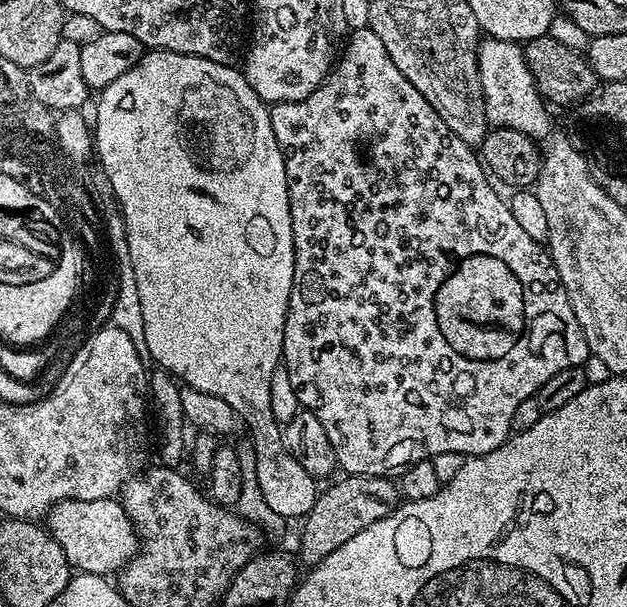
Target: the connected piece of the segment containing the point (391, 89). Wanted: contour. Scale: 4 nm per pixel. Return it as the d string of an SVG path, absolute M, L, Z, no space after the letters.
M369 27L354 28L348 33L339 59L314 92L302 100L272 105L269 117L287 172L295 250L295 274L283 326L283 369L289 375L300 407L319 418L331 441L331 450L335 450L338 469L350 476L388 477L420 460L433 460L452 452L468 458L495 450L513 432L511 418L519 402L534 399L547 378L559 374L559 370L582 367L591 355L579 318L575 318L567 290L548 251L515 222L508 203L492 188L478 153L455 135L447 122L435 114L431 102L399 74L399 66L391 62L387 46Z

